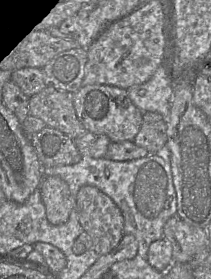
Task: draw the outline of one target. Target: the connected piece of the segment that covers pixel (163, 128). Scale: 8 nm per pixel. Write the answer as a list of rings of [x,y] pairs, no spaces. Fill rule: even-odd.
[[[143,112],[140,131],[134,142],[150,154],[164,153],[167,143],[167,122],[157,112]]]

